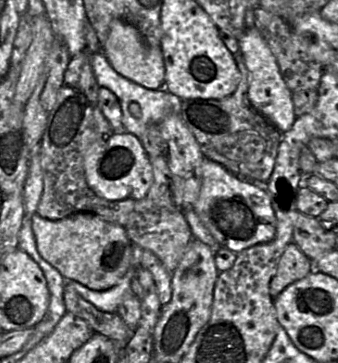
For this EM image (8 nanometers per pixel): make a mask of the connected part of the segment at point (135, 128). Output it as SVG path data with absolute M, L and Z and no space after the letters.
M103 52L90 54L90 62L98 85L117 96L122 108L122 124L127 133L140 138L151 124L160 124L171 112L179 113L180 98L166 89L149 89L123 77L113 69Z

